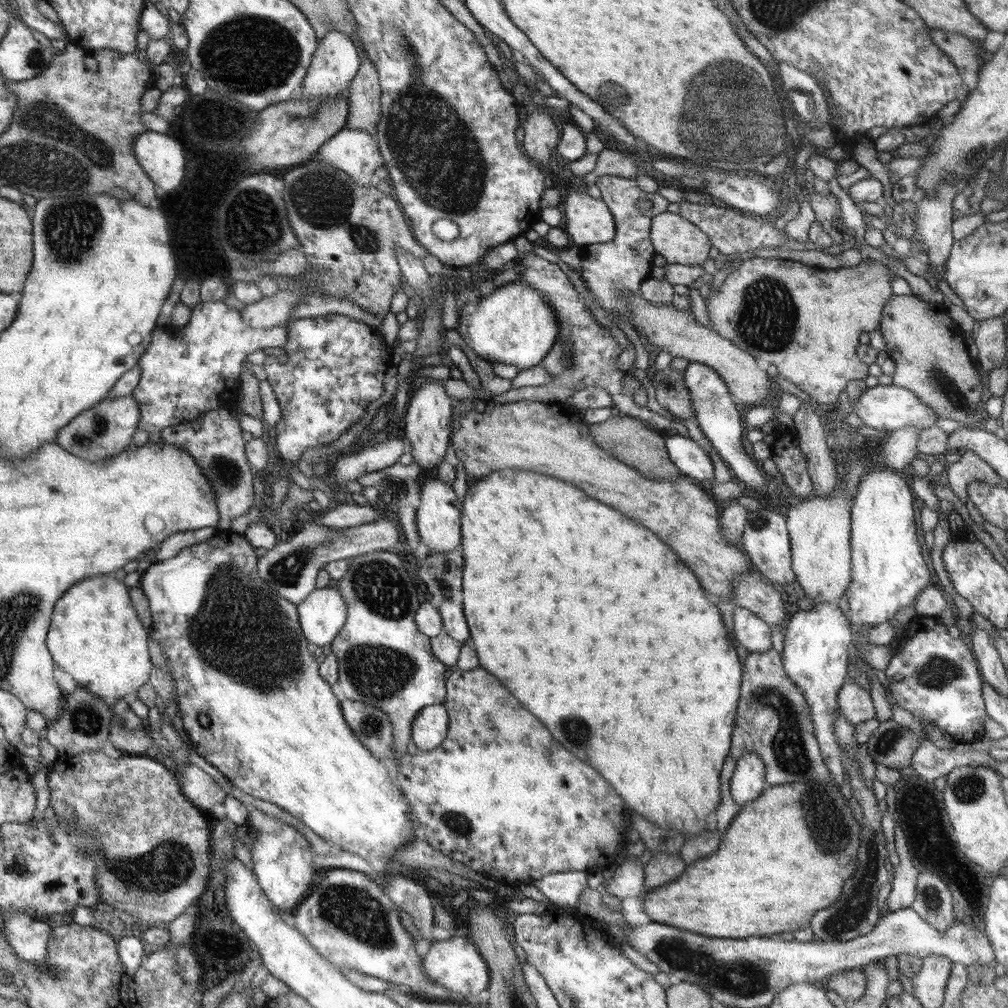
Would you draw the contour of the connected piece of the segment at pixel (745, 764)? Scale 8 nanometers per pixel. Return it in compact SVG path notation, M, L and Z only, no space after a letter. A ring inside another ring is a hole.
M746 752L736 760L730 780L730 793L740 807L753 802L770 786L766 781L766 763L758 752Z

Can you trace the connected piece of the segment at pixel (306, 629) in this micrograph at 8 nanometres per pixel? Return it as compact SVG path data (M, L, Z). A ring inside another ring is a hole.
M335 583L318 585L304 603L297 605L297 612L302 632L316 647L334 642L349 616L346 600Z

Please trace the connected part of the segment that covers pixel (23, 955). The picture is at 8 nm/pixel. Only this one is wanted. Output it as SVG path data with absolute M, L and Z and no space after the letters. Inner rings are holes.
M6 910L4 932L18 957L30 964L42 964L48 957L48 938L52 927L24 912Z

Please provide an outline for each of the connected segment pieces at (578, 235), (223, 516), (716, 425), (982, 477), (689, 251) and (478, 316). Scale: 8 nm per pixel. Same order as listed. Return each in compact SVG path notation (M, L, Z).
M569 187L564 198L565 226L570 244L578 247L610 243L617 234L612 210L604 201L581 192L582 188Z
M222 407L206 411L206 414L200 415L198 419L188 419L161 430L161 442L186 449L194 457L207 480L210 480L210 487L216 489L216 506L220 514L220 523L217 526L219 530L230 530L232 520L248 513L255 498L253 472L246 457L246 442L242 438L237 412L238 409L230 411Z
M700 362L689 363L686 370L682 371L684 383L690 389L690 403L694 409L694 418L698 422L705 437L712 442L712 446L717 450L723 462L730 466L734 475L747 488L748 491L762 490L766 492L766 474L764 469L760 470L760 462L752 460L752 456L746 452L744 444L744 434L742 434L742 416L736 404L730 398L730 388L726 385L726 380L722 379L720 373Z
M966 449L961 452L962 457L954 463L946 464L946 480L954 494L966 503L966 487L968 483L982 482L990 485L1004 484L1000 476L974 451Z
M662 212L653 219L651 241L666 263L683 266L703 266L713 248L702 229L672 212Z
M510 282L489 296L467 302L458 312L460 336L481 358L488 362L512 364L521 369L536 366L546 359L557 342L561 326L558 316L544 295L528 283Z

